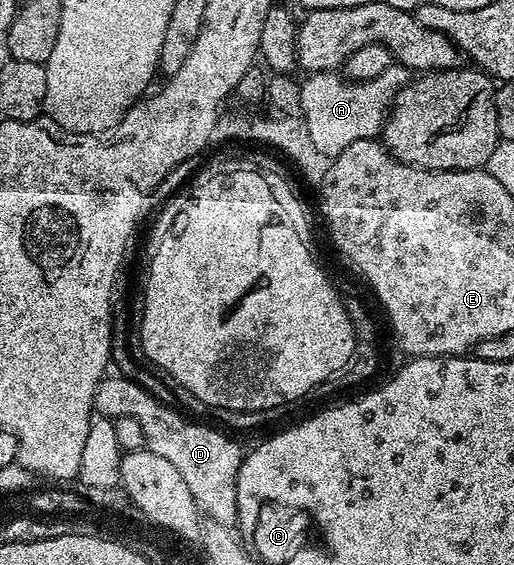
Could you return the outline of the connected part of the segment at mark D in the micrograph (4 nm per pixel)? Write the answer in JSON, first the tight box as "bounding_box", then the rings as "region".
{"bounding_box":[93,374,243,526],"region":[[[120,374],[106,375],[97,388],[93,399],[96,411],[105,418],[130,416],[143,426],[145,447],[160,454],[179,470],[187,490],[191,490],[198,509],[210,515],[209,518],[219,524],[230,526],[237,524],[237,479],[243,459],[243,451],[229,436],[216,432],[213,428],[204,428],[201,424],[192,424],[192,419],[184,420],[180,411],[156,400],[146,388],[131,382],[128,376]]]}

